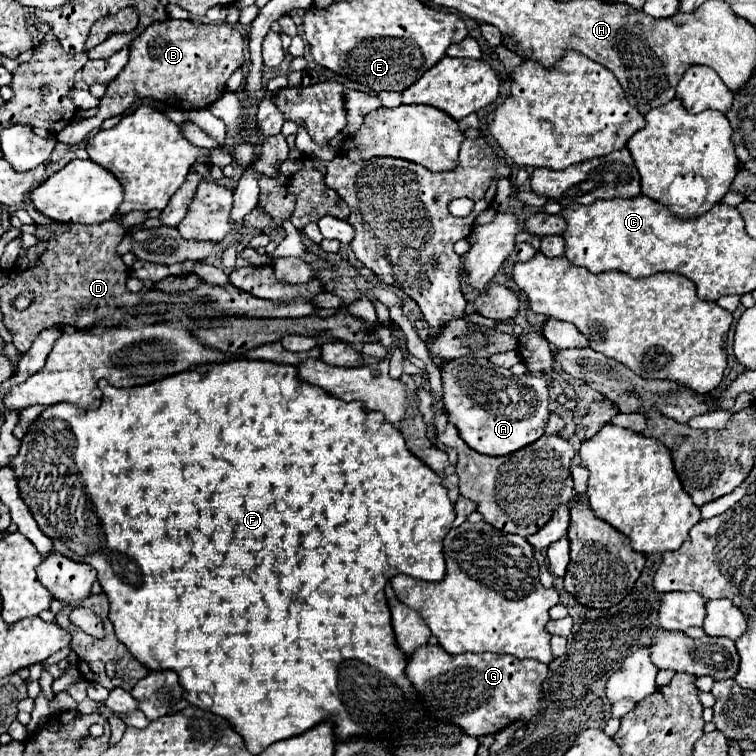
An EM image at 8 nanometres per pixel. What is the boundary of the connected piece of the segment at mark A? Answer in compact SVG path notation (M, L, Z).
M488 358L448 360L442 372L444 406L460 438L480 454L504 456L536 442L548 424L548 388L542 376L514 376L506 368L494 366Z

